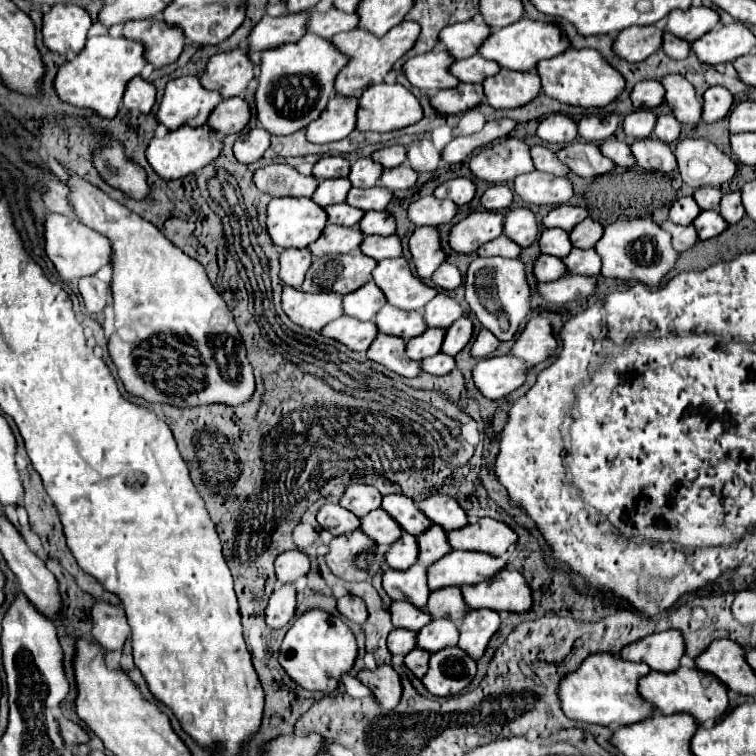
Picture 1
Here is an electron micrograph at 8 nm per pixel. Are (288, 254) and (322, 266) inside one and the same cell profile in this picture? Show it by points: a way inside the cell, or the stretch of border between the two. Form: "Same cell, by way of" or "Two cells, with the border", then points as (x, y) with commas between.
Two cells, with the border (299, 290), (299, 287), (301, 287), (302, 282), (305, 280), (305, 275), (307, 274), (309, 267), (311, 266), (312, 258)

